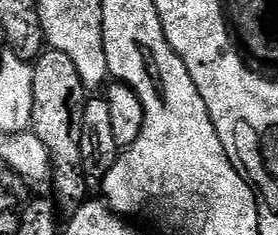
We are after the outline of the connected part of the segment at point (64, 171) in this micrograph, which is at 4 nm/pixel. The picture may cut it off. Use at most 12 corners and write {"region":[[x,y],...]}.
{"region":[[48,47],[33,61],[30,131],[49,150],[49,188],[70,218],[88,199],[77,66]]}

